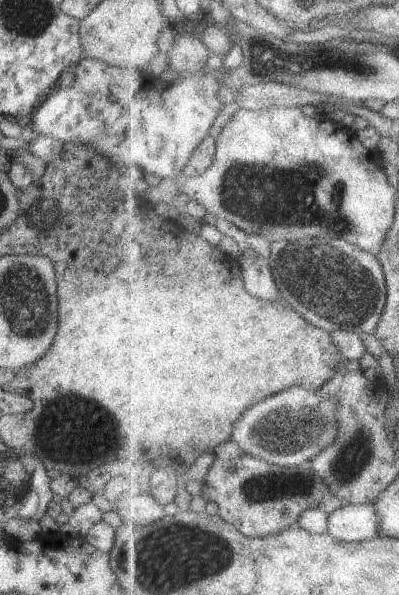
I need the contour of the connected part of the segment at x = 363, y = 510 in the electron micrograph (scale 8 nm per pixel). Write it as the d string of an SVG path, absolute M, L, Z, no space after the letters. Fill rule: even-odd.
M345 504L330 514L328 533L341 541L365 542L382 534L382 519L375 504Z

